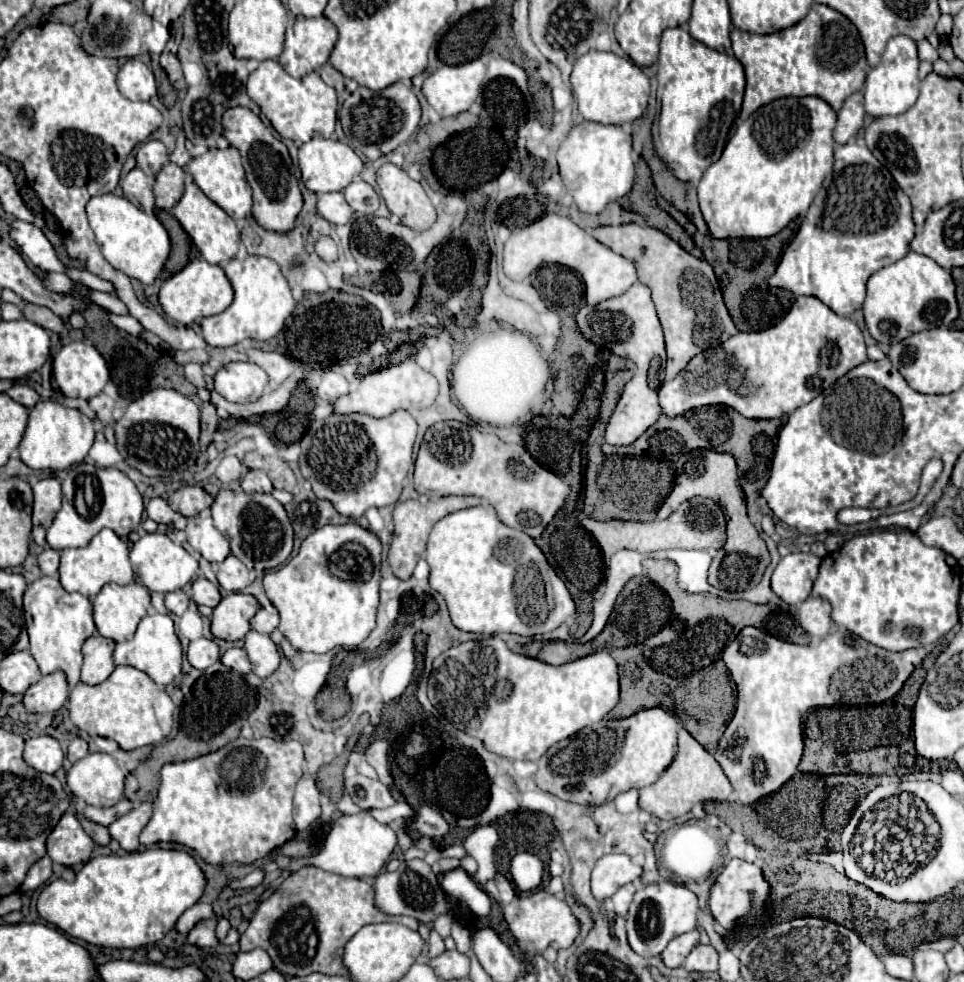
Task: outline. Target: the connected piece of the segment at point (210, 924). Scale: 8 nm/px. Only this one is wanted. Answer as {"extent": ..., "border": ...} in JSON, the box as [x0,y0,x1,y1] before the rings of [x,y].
{"extent":[187,915,219,949],"border":[[[213,915],[211,919],[201,919],[199,923],[195,923],[191,933],[187,935],[187,943],[197,945],[201,949],[217,947],[219,939],[215,935],[215,927],[217,927],[217,915]]]}

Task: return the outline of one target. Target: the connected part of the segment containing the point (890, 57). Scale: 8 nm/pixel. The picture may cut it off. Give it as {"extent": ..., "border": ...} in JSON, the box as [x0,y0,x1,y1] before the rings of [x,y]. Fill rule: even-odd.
{"extent":[863,35,919,117],"border":[[[905,35],[893,37],[887,43],[887,49],[881,57],[881,63],[867,73],[867,81],[865,81],[865,89],[863,89],[865,111],[871,117],[885,117],[885,115],[905,113],[911,105],[915,105],[915,101],[919,97],[917,67],[919,67],[919,57],[917,57],[915,41],[905,37]]]}

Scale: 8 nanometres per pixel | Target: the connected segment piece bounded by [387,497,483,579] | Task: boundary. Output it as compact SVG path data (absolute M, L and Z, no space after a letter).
M433 497L433 499L429 499L427 505L421 505L419 501L397 503L395 511L393 511L395 531L393 531L393 541L391 541L389 555L387 555L387 561L389 561L391 569L393 569L393 573L399 579L409 579L415 565L417 565L417 561L425 553L425 543L427 543L427 537L429 537L429 531L433 529L433 525L439 519L443 519L445 515L453 513L453 511L475 507L475 505L481 505L481 503L483 503L483 499L479 499L479 497Z

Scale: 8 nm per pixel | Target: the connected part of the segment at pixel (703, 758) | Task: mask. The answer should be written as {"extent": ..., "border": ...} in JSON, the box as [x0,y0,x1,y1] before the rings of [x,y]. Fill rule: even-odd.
{"extent":[639,729,733,821],"border":[[[681,729],[679,743],[677,743],[677,755],[675,755],[673,763],[667,767],[667,771],[661,775],[661,779],[657,783],[643,787],[639,791],[639,807],[659,819],[669,821],[669,819],[677,819],[677,817],[689,813],[695,803],[729,801],[731,793],[733,793],[733,787],[727,781],[719,763],[685,729]]]}

